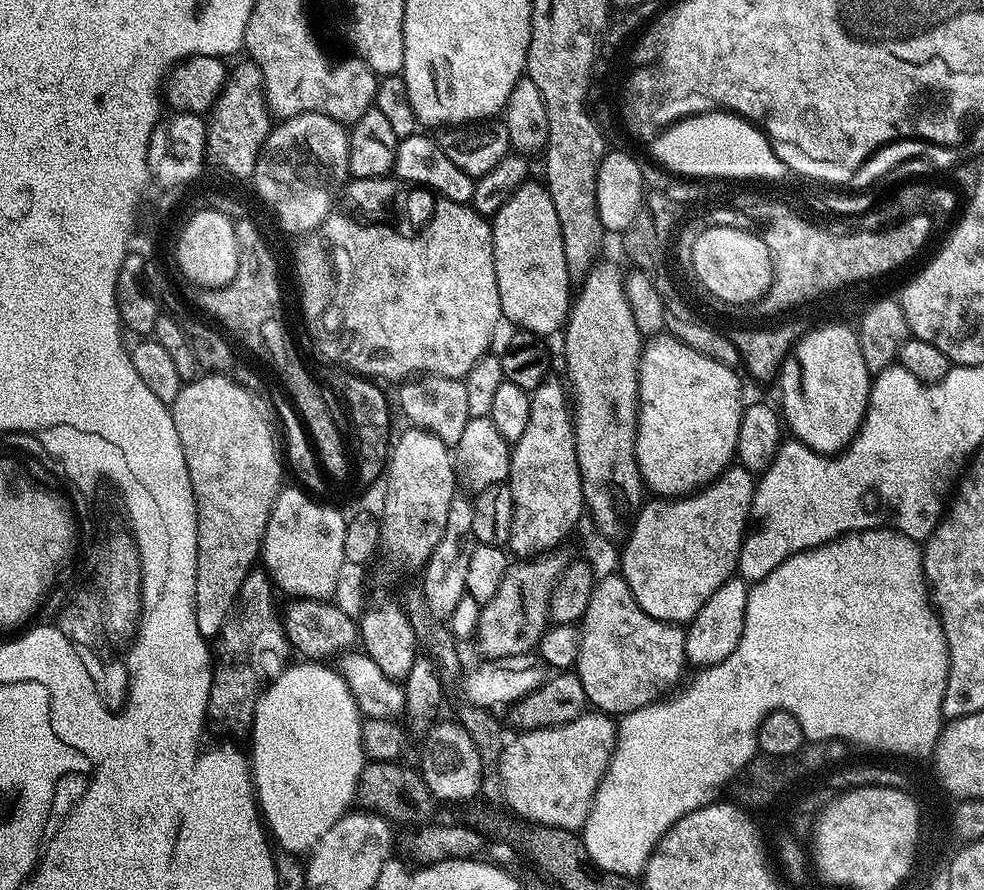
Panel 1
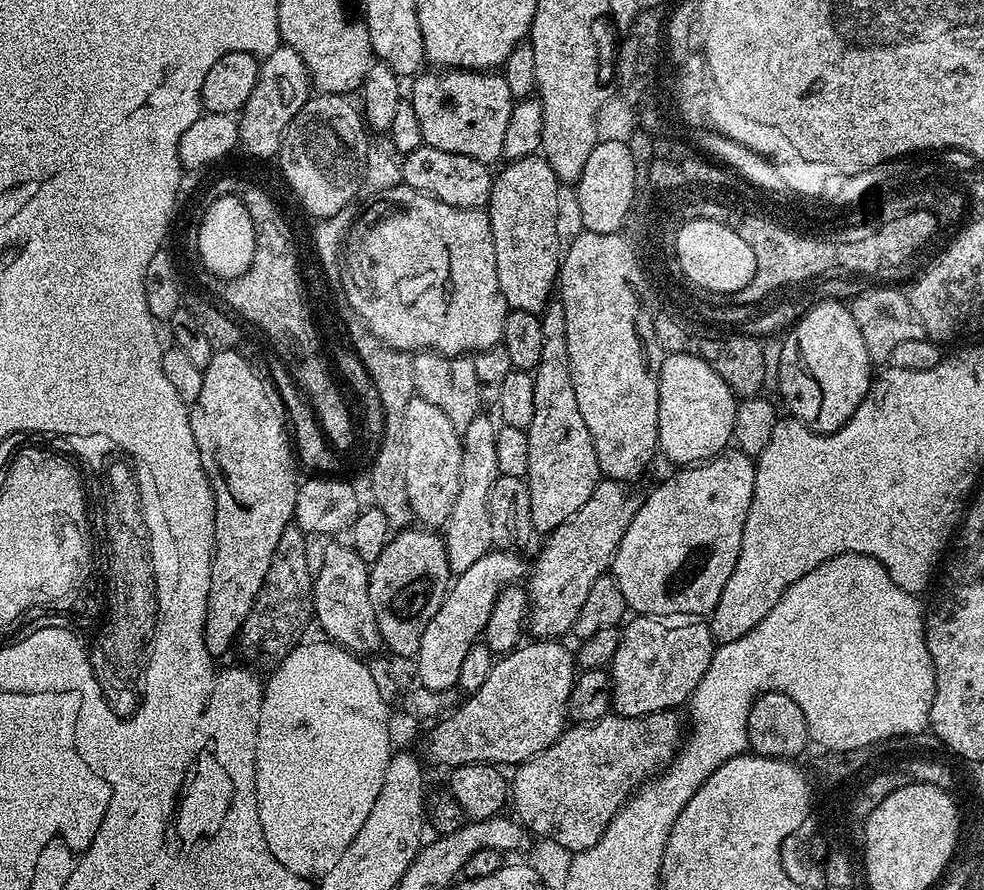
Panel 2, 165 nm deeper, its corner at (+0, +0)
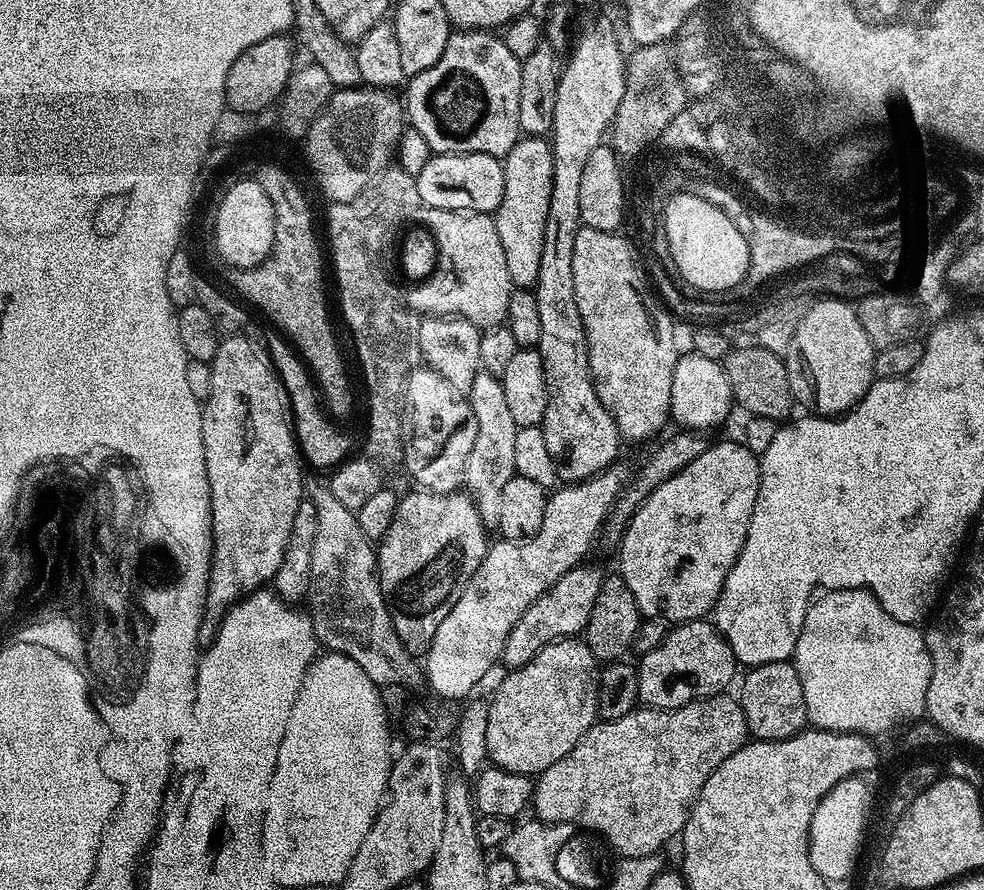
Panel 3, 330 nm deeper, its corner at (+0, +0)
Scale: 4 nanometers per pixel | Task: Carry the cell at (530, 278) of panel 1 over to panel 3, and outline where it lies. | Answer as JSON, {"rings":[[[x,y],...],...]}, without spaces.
{"rings":[[[525,135],[523,138],[516,141],[516,145],[508,151],[507,156],[502,160],[504,166],[504,193],[502,194],[502,202],[497,206],[494,219],[498,226],[498,239],[502,241],[502,250],[506,254],[506,266],[510,269],[510,278],[513,285],[516,288],[531,289],[536,283],[539,270],[538,266],[542,262],[542,242],[544,241],[544,235],[546,234],[546,214],[550,210],[550,190],[552,189],[552,179],[554,178],[554,162],[552,161],[552,145],[547,139],[539,136]]]}

